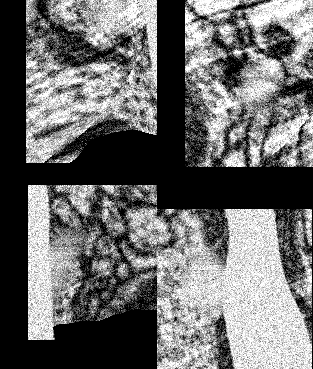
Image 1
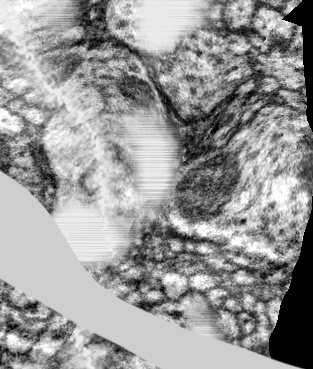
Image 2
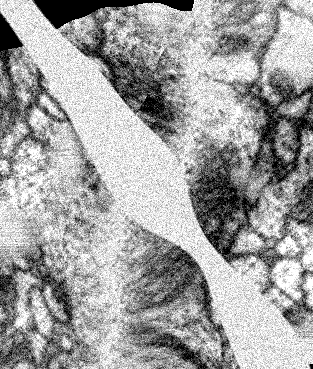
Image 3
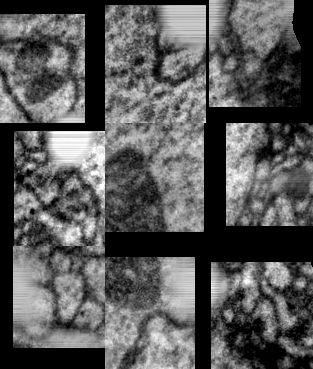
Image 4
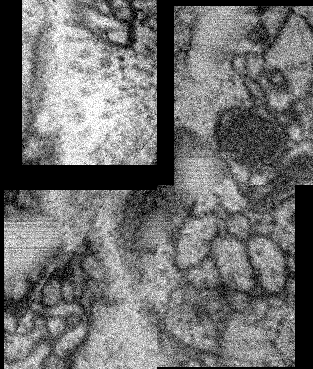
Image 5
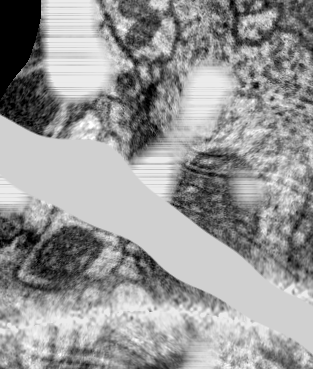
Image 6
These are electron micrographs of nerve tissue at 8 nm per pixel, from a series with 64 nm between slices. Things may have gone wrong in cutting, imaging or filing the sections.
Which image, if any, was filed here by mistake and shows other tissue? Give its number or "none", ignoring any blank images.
2

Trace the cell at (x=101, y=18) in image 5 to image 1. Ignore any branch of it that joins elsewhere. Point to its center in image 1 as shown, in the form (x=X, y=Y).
(x=157, y=230)

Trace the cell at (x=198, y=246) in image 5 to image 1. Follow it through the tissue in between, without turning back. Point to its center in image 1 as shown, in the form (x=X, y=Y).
(x=83, y=190)

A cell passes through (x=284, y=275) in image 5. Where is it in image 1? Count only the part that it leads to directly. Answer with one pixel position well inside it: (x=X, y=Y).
(x=148, y=228)

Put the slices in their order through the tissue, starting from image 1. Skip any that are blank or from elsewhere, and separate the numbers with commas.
1, 3, 4, 6, 5

